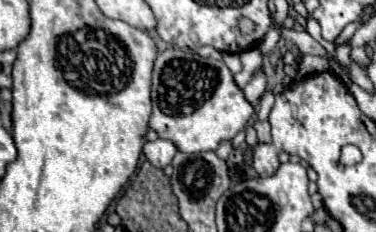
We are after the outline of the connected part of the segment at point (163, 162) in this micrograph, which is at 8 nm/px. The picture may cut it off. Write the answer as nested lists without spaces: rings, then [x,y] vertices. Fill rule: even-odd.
[[[156,139],[156,141],[148,141],[144,145],[144,155],[154,167],[170,165],[176,151],[178,151],[176,145],[172,141],[168,141],[168,139]]]

